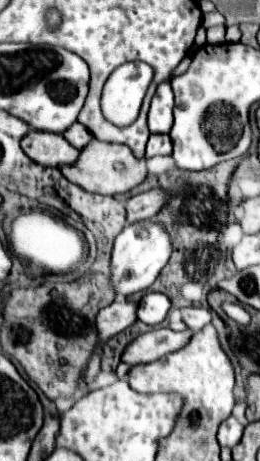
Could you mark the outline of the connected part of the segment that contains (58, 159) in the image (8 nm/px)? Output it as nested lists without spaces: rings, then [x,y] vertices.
[[[34,131],[28,133],[22,139],[24,153],[44,167],[60,167],[60,165],[72,165],[78,161],[78,149],[74,149],[62,135],[58,133],[46,133],[46,131]]]

